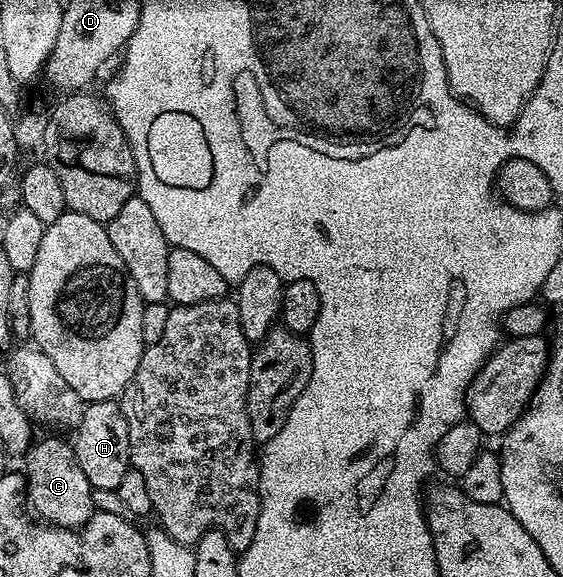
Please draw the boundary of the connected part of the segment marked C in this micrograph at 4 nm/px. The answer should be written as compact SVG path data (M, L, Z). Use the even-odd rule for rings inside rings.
M46 437L43 441L38 439L31 444L24 460L28 505L33 516L45 524L58 525L62 529L83 528L86 520L96 511L96 506L94 490L88 479L84 479L84 471L80 471L73 444L69 440L61 441L58 437Z

